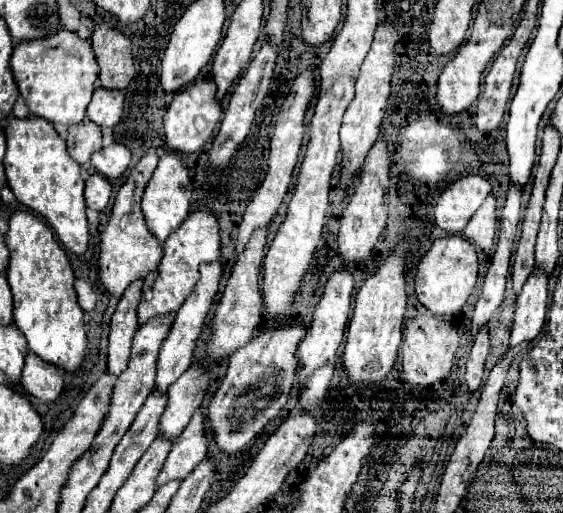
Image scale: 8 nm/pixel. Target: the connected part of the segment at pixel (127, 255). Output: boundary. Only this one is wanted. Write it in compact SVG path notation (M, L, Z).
M149 152L129 172L127 182L121 186L121 190L113 202L113 212L111 212L109 224L107 224L105 232L101 234L99 276L101 276L101 282L107 288L107 292L113 296L121 296L131 282L145 278L149 272L153 272L163 256L163 244L159 240L155 240L155 236L149 232L143 210L141 210L141 196L143 196L143 190L151 178L153 170L157 168L157 160L159 160L159 156L155 152Z

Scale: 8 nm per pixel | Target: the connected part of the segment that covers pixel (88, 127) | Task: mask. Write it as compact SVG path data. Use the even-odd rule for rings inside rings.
M83 120L81 124L69 128L69 132L67 132L67 152L83 168L87 168L91 164L91 154L99 152L101 148L103 148L101 146L101 128L97 124Z

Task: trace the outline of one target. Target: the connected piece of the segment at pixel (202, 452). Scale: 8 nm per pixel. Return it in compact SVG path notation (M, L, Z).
M199 408L191 418L189 426L175 440L165 466L159 474L157 484L165 484L171 480L183 480L205 456L207 456L207 430L205 430L205 410Z

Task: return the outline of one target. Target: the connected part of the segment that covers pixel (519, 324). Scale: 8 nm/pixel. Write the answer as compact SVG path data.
M533 272L517 298L509 346L513 348L521 342L531 342L543 328L545 312L547 312L547 276L543 272Z

